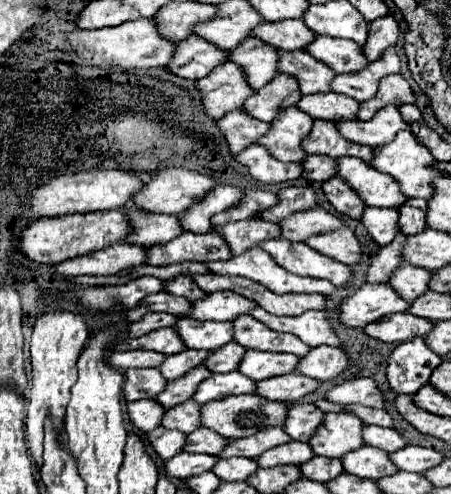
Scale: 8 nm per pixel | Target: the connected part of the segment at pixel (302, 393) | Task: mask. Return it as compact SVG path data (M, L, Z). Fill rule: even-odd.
M290 373L290 375L270 377L266 381L258 381L256 385L258 385L256 393L266 399L296 403L296 401L304 399L306 395L314 393L322 385L322 381L306 377L302 373Z

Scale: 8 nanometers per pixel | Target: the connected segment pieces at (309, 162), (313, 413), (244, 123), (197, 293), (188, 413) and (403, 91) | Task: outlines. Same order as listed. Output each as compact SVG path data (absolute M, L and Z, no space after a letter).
M308 155L302 163L304 167L304 179L308 181L326 181L336 173L336 161L326 155Z
M296 403L288 409L288 419L284 423L286 433L296 441L310 441L314 429L322 425L324 413L312 403Z
M242 111L224 115L218 121L218 125L234 155L238 155L240 149L246 149L246 145L256 143L258 137L262 137L262 133L270 131L270 123L254 121L254 117L250 117L250 113L242 113Z
M178 277L174 281L166 281L166 291L172 295L182 295L190 301L198 301L198 299L206 297L206 293L202 293L190 277Z
M186 401L184 405L176 405L168 409L162 425L166 429L180 429L184 433L192 433L196 427L202 427L198 401Z
M388 75L380 81L380 89L374 99L364 101L358 111L360 121L370 121L378 109L384 109L386 105L406 105L406 103L416 103L416 93L412 91L410 83L402 75Z

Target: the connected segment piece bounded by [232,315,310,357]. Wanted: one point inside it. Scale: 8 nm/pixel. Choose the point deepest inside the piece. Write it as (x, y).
(252, 334)

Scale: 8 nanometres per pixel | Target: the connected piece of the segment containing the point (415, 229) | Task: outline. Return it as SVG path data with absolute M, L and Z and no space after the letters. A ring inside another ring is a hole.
M408 199L398 211L400 211L400 231L402 233L414 235L426 229L426 201Z

